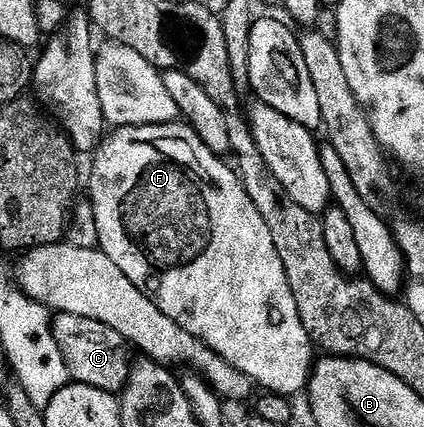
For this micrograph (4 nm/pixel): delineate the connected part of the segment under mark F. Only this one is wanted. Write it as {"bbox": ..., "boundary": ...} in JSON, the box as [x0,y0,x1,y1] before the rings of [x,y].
{"bbox":[89,122,317,396],"boundary":[[[186,122],[116,127],[111,133],[113,133],[112,136],[108,135],[102,141],[93,156],[95,173],[91,176],[89,203],[95,210],[95,225],[99,235],[98,247],[117,265],[117,270],[121,270],[125,278],[129,278],[129,282],[136,284],[141,291],[154,300],[156,306],[169,319],[180,324],[185,331],[196,336],[198,340],[202,340],[233,367],[250,377],[258,387],[260,384],[261,387],[268,388],[279,396],[295,396],[298,392],[306,393],[311,382],[313,365],[317,360],[317,355],[315,356],[317,348],[303,325],[297,298],[285,274],[285,266],[273,242],[273,234],[269,234],[269,226],[265,218],[261,218],[257,206],[253,204],[251,196],[243,188],[242,179],[237,175],[236,169],[222,164],[219,161],[222,159],[203,145],[203,139]]]}

